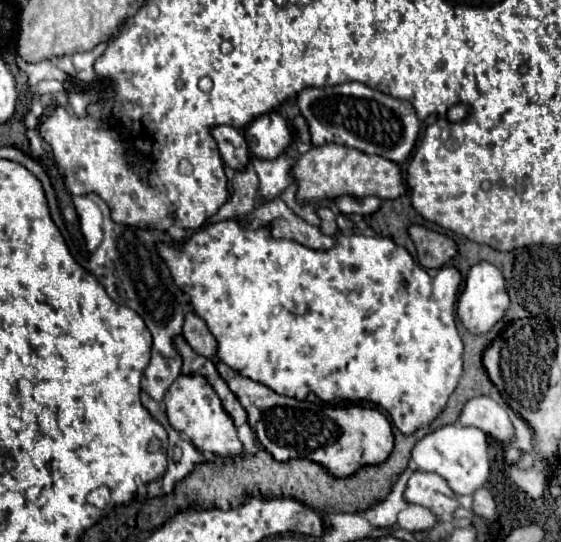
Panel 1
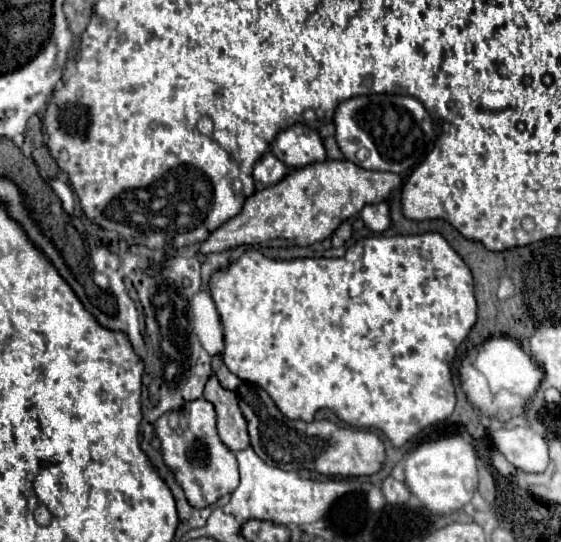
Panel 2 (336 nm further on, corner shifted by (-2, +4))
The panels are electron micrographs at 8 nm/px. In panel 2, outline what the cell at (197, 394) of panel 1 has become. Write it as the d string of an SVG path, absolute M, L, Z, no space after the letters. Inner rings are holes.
M198 398L186 402L180 410L176 410L176 414L178 420L168 420L168 414L156 420L156 434L162 444L164 462L174 472L178 484L182 484L190 504L194 508L204 508L238 486L238 460L236 454L220 440L216 432L216 410L208 400Z

